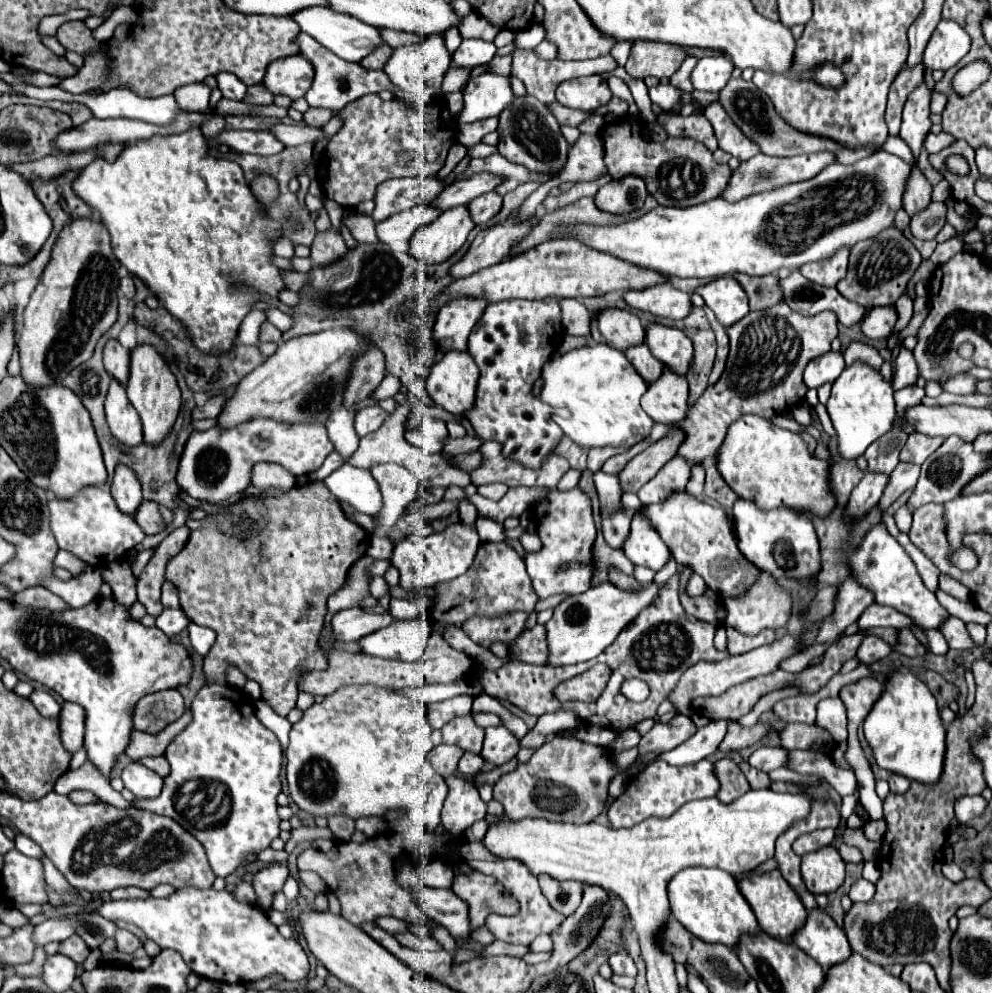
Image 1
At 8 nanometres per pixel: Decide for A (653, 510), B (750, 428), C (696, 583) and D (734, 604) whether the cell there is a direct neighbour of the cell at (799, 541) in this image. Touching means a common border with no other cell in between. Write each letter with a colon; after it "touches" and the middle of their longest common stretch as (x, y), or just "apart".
A: touches (738, 547)
B: touches (774, 508)
C: apart
D: touches (769, 572)

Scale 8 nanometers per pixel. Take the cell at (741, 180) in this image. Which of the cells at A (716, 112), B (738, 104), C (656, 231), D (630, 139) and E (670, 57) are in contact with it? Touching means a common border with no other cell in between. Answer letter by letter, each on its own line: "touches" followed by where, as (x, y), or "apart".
A: touches (750, 158)
B: touches (796, 154)
C: touches (778, 187)
D: touches (727, 182)
E: apart

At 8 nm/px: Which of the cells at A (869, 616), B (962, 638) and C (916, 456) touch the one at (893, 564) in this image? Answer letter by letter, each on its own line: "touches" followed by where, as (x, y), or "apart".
A: touches (898, 611)
B: touches (943, 622)
C: apart

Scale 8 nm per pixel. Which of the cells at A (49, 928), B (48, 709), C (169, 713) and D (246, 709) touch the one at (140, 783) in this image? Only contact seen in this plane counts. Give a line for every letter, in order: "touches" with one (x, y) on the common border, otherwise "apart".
A: apart
B: apart
C: apart
D: touches (157, 796)

